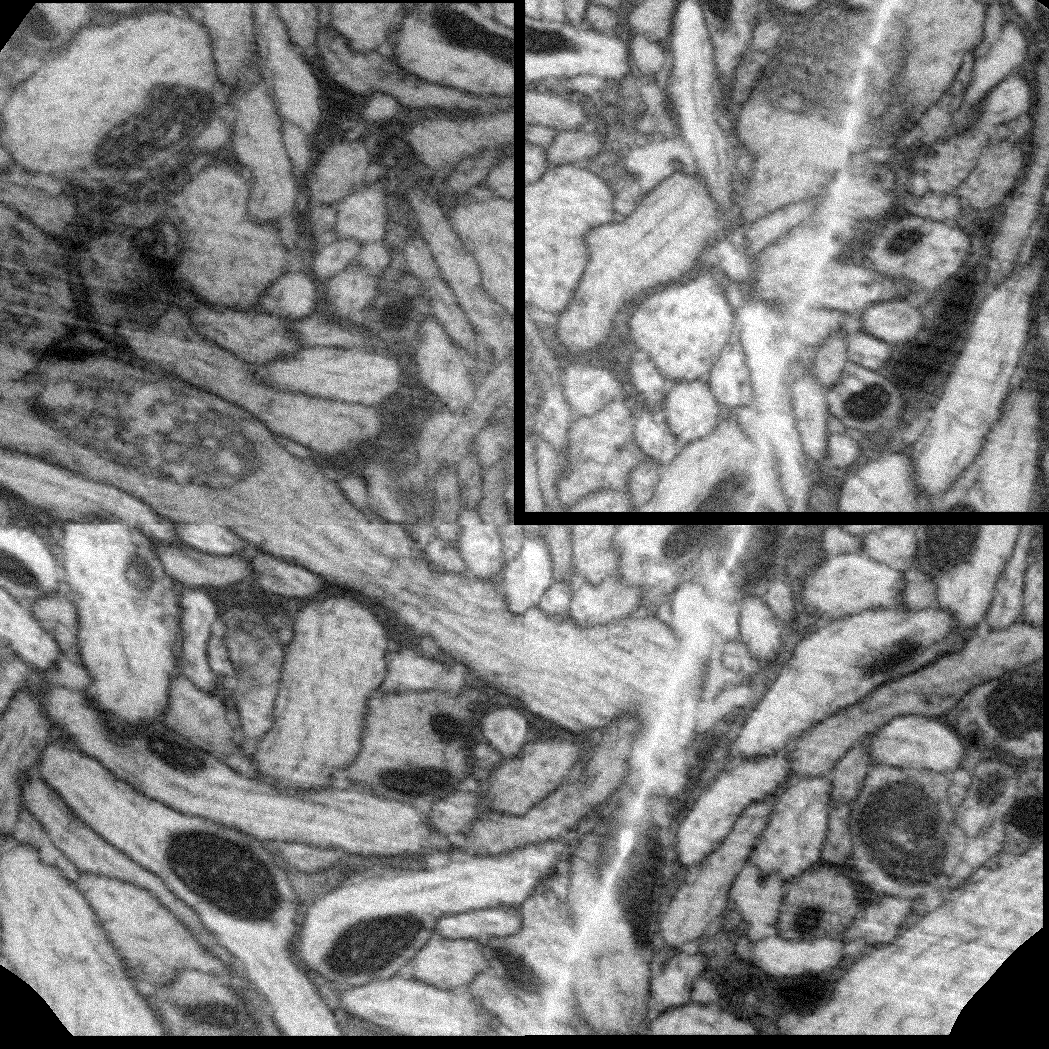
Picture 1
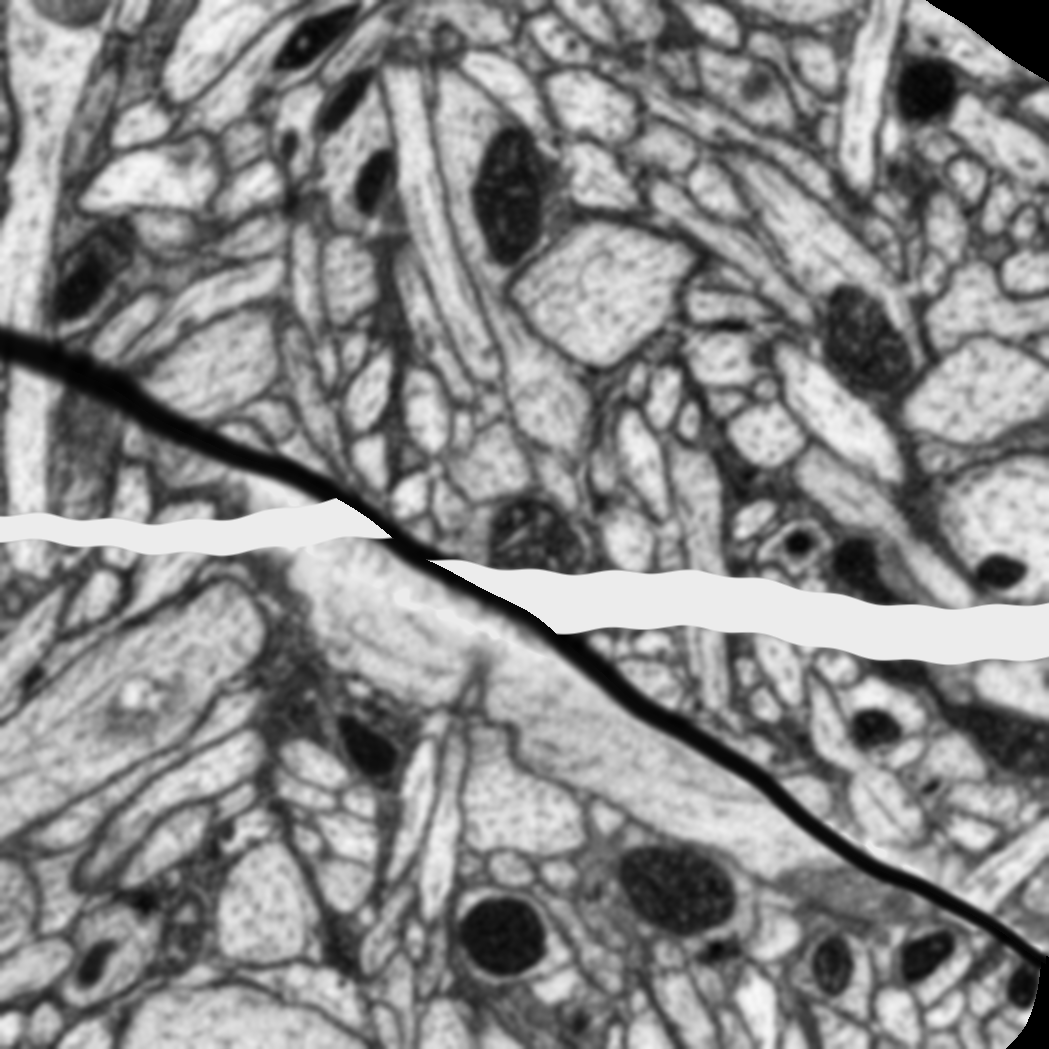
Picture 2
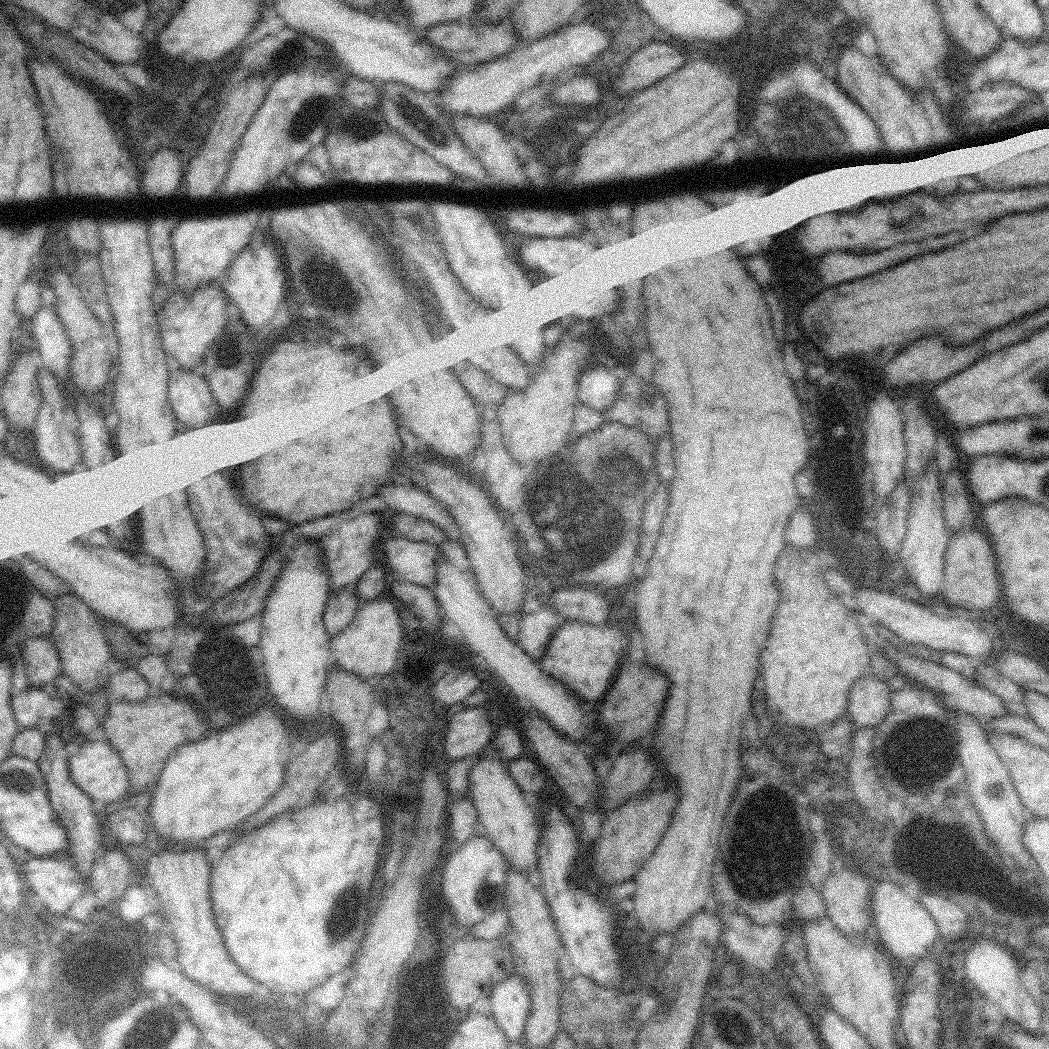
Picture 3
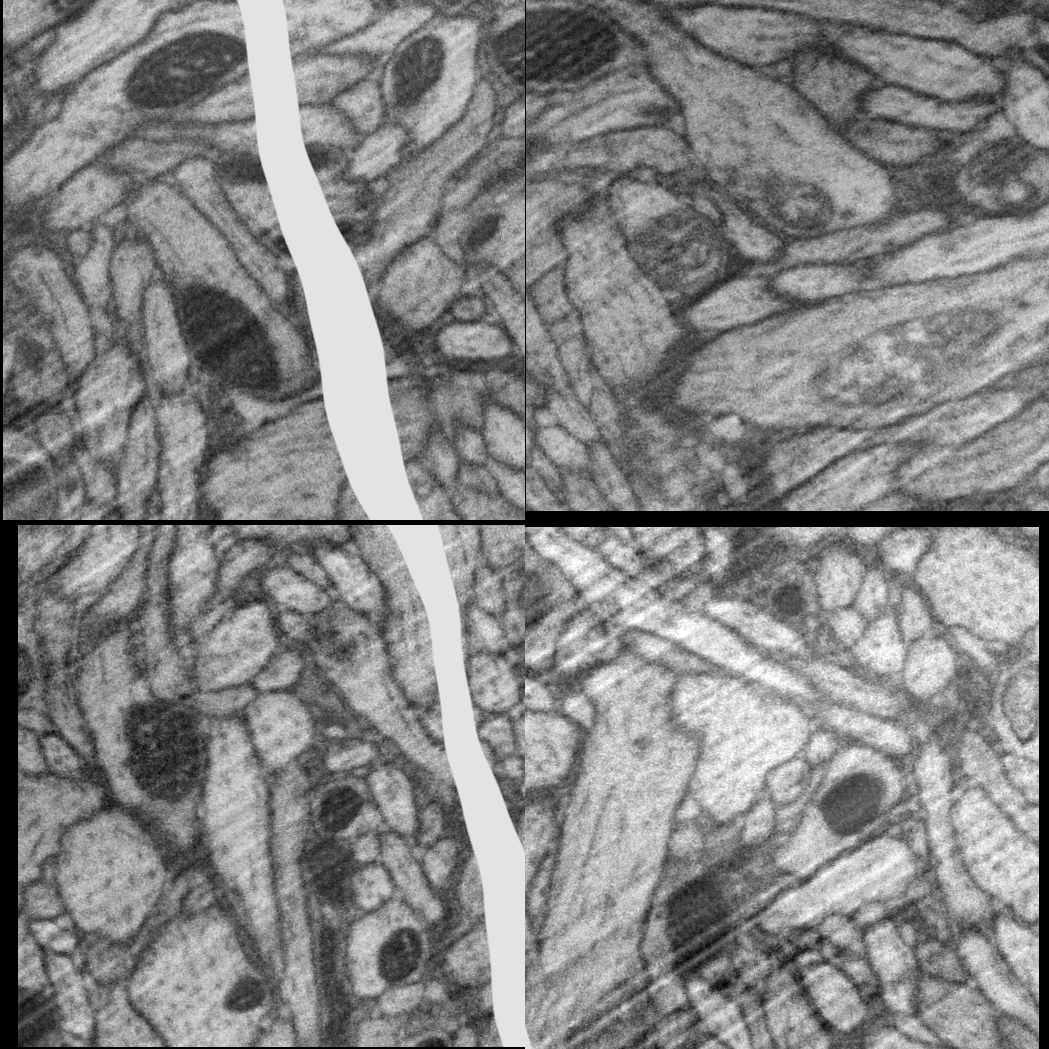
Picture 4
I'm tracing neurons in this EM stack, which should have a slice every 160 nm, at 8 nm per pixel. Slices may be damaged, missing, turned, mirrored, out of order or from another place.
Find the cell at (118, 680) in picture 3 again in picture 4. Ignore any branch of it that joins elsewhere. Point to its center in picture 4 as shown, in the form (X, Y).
(61, 760)

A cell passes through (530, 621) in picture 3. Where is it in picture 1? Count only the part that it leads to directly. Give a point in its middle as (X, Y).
(728, 381)

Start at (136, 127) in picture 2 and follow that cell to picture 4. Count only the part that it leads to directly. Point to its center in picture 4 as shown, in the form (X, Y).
(381, 40)

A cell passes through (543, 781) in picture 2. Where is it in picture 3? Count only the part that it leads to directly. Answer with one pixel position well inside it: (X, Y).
(816, 651)

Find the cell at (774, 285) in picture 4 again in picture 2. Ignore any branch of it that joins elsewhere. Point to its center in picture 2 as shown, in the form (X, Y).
(96, 598)

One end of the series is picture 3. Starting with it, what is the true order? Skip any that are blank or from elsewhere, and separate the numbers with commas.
3, 2, 4, 1

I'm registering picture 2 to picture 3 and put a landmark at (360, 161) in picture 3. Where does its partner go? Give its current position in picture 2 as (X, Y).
(356, 141)

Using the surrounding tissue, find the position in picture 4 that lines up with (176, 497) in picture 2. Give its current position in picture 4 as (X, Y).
(740, 278)

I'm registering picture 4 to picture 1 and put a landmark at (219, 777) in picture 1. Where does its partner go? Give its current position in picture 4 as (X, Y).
(612, 119)

